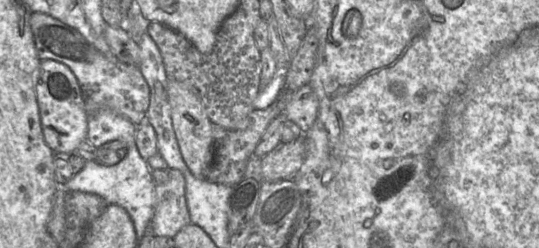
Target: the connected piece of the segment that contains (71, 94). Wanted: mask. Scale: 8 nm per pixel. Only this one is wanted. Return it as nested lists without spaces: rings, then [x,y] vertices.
[[[54,60],[40,62],[35,84],[42,132],[46,144],[56,155],[69,156],[86,139],[88,114],[80,85],[73,72]]]

